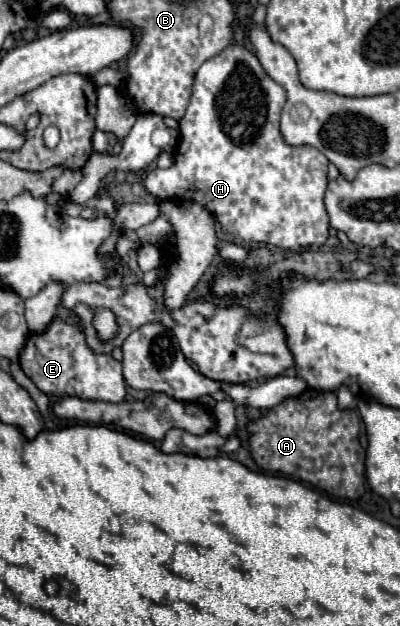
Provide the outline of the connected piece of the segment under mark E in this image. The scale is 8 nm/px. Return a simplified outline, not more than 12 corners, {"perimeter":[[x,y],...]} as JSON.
{"perimeter":[[76,324],[28,334],[20,368],[44,392],[122,402],[122,362]]}

